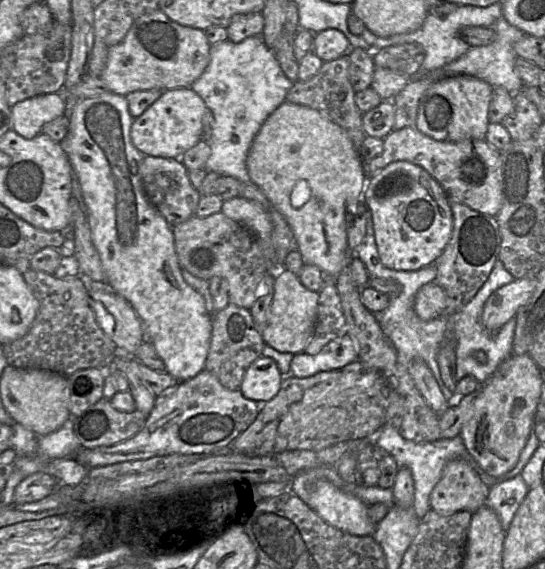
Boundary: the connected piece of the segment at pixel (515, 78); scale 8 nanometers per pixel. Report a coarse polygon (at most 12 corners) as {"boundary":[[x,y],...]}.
{"boundary":[[503,16],[491,44],[423,76],[471,75],[521,93],[514,44],[527,35]]}

